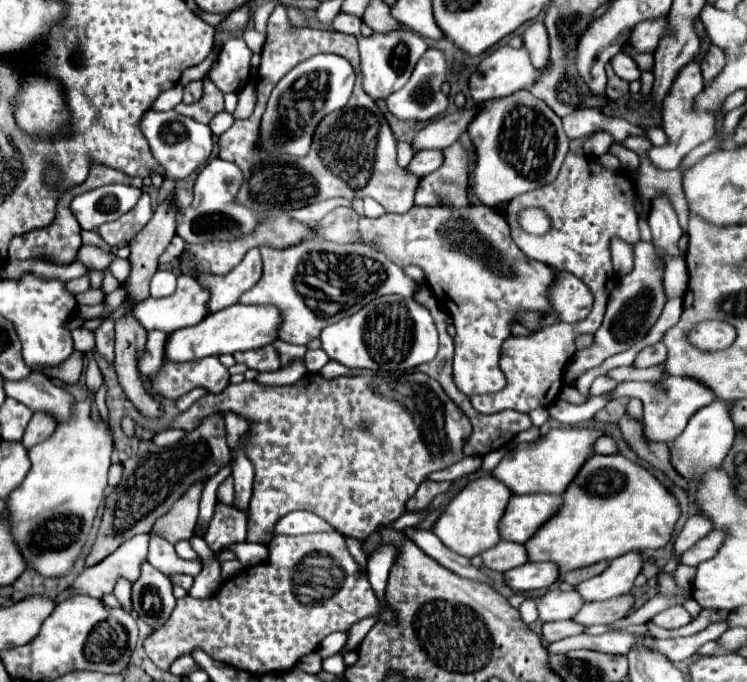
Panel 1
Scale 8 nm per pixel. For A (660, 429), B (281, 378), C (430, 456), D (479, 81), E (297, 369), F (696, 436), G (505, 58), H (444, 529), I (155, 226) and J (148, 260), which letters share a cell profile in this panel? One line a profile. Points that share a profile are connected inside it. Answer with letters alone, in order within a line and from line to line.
A
B E
C
D G
F
H
I J

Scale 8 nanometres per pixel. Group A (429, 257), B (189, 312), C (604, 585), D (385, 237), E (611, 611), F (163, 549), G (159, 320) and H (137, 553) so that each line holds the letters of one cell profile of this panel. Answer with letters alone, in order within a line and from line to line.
A D
B G
C
E
F
H

